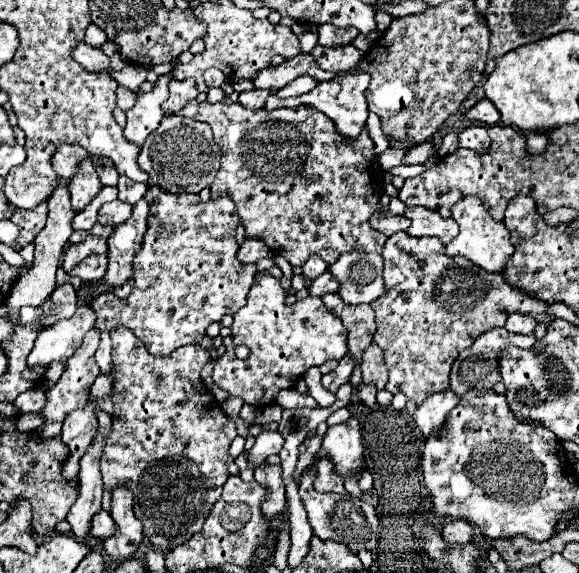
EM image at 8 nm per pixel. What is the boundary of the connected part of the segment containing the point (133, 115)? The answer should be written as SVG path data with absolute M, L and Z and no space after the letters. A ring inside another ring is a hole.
M172 74L160 76L152 92L136 92L138 100L136 106L126 112L126 126L124 126L124 138L128 142L134 142L136 146L142 146L146 136L158 128L160 120L164 118L162 102L168 96L168 82Z

